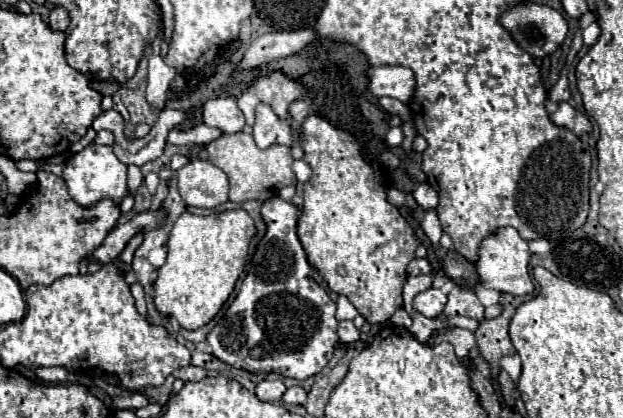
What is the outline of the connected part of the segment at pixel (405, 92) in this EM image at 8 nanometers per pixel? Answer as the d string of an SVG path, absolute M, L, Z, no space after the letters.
M379 66L373 70L369 90L373 96L391 96L401 102L409 102L415 92L415 76L405 66Z

